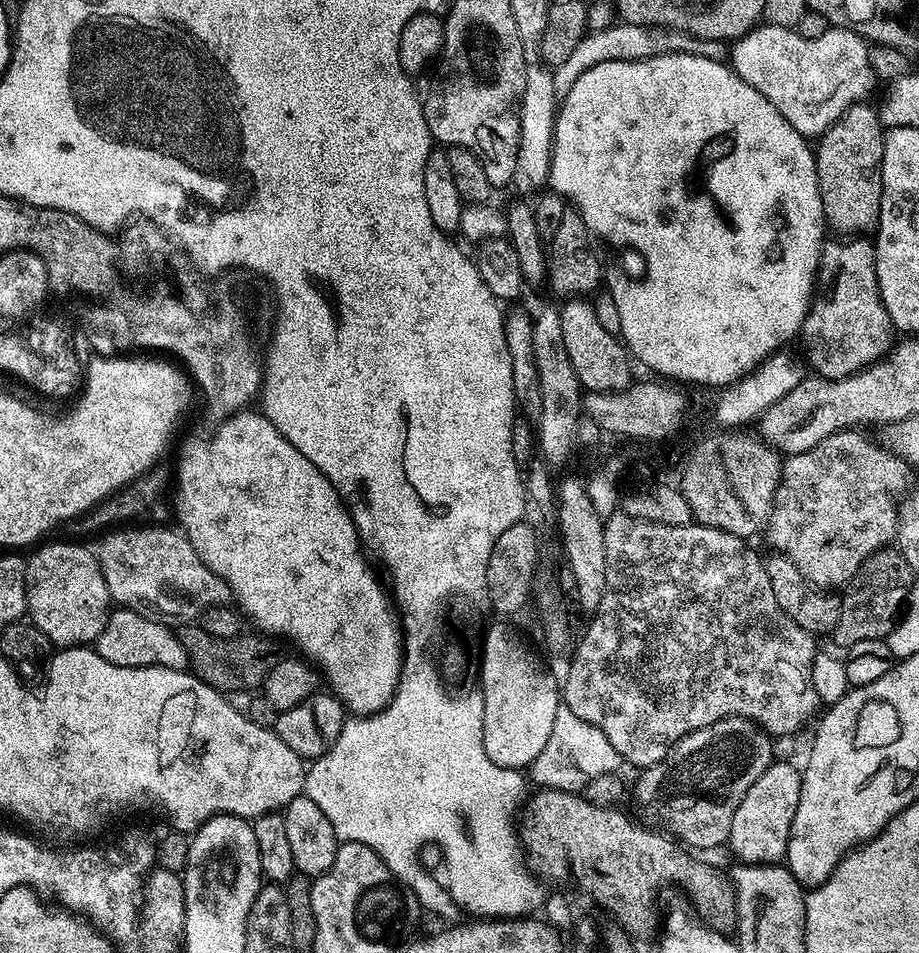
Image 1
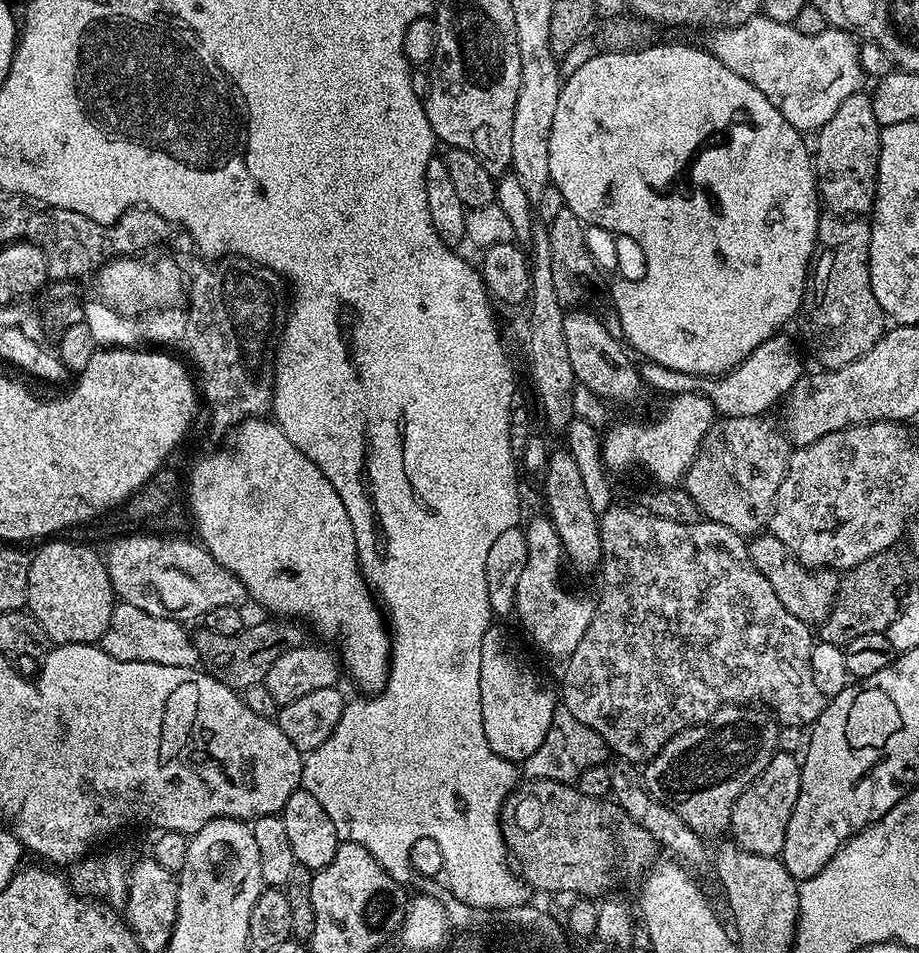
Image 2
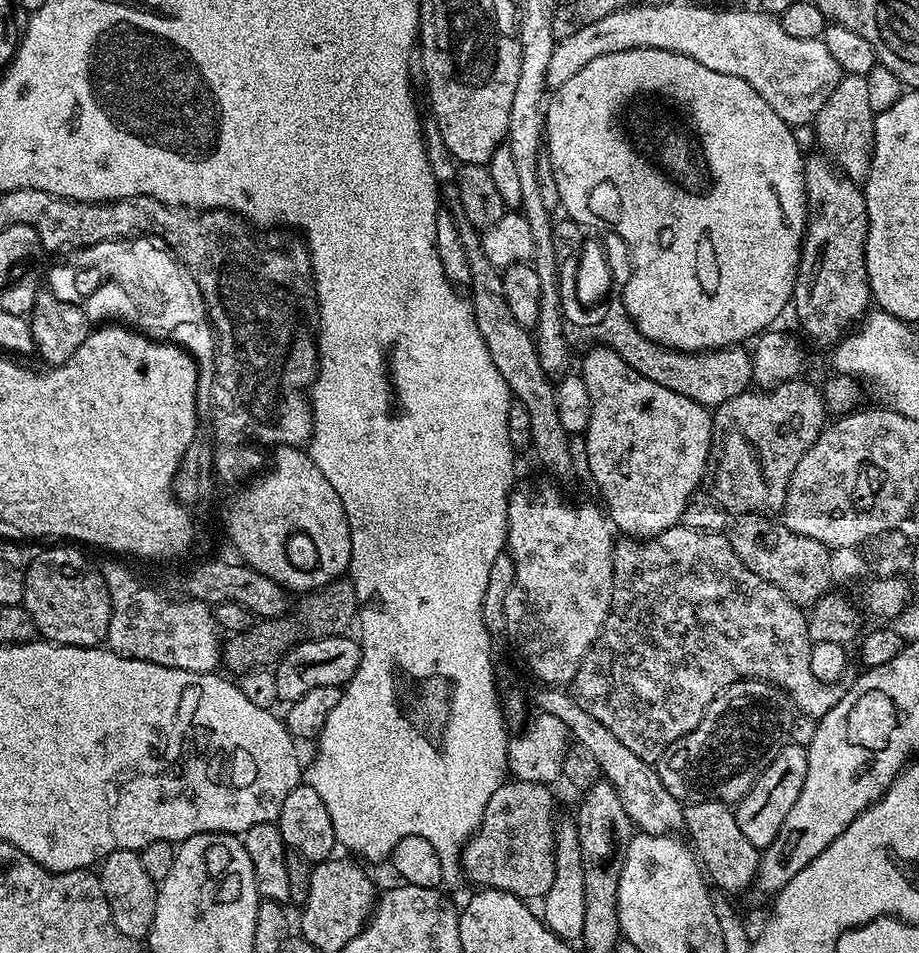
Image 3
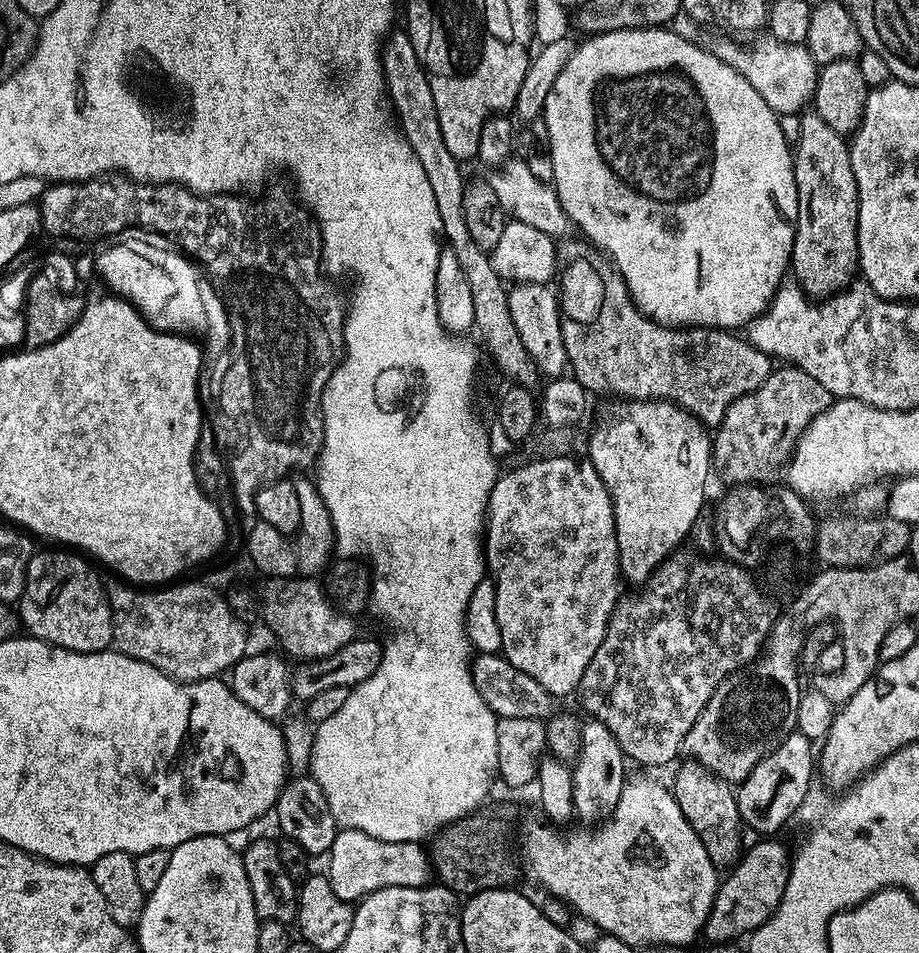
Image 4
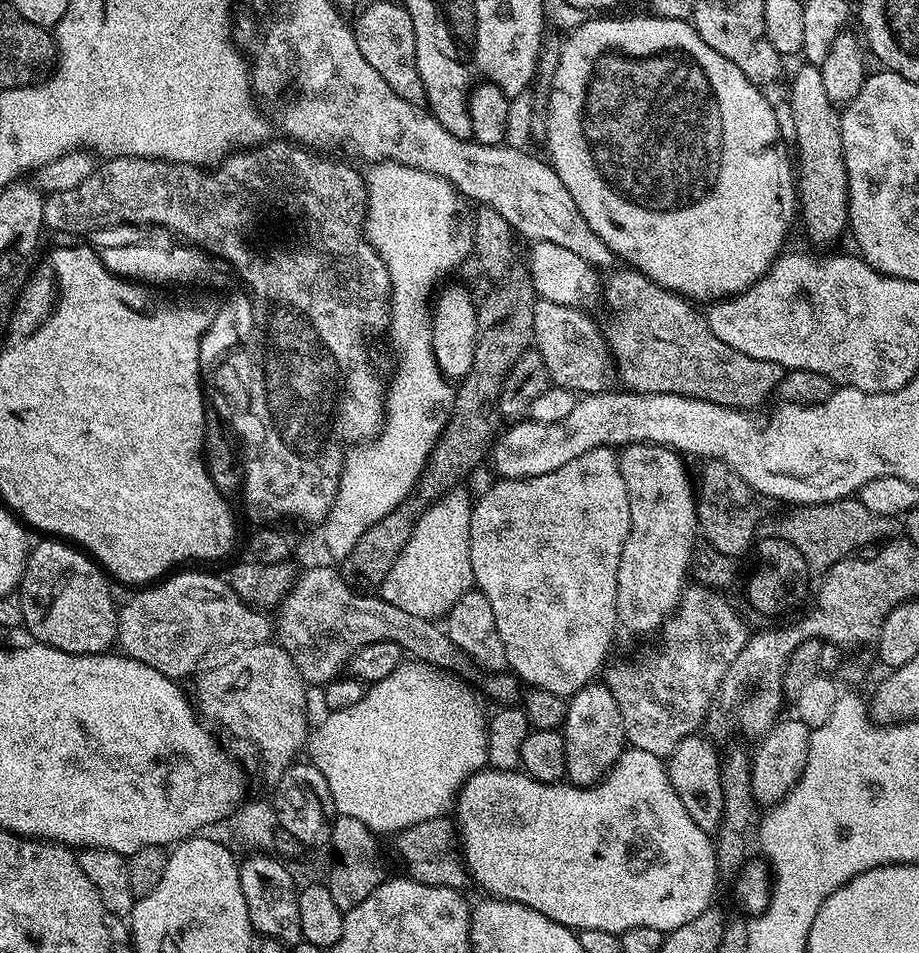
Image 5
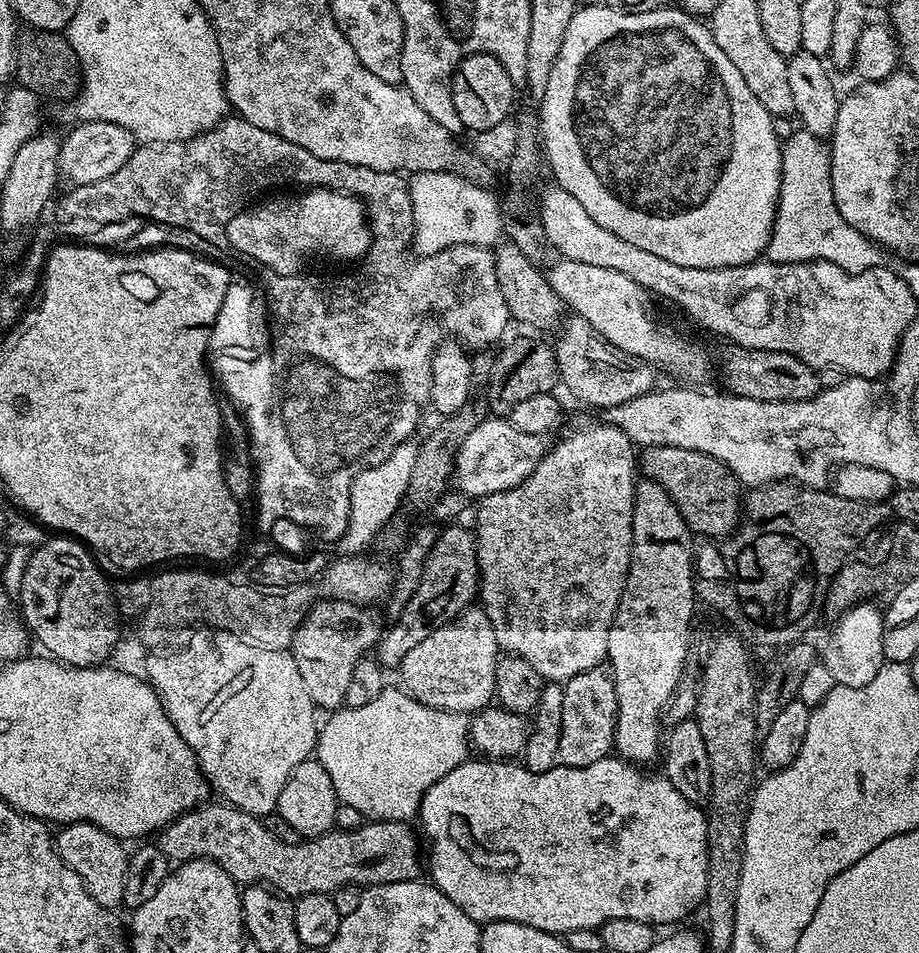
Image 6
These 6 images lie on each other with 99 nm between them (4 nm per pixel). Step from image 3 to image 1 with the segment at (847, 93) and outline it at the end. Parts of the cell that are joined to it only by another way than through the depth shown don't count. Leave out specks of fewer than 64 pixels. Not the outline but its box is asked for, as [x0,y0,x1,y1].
[815,103,886,238]

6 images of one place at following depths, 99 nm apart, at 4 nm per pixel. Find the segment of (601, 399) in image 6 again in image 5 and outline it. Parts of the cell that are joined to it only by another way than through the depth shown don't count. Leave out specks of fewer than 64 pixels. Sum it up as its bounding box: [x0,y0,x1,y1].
[532,299,610,394]

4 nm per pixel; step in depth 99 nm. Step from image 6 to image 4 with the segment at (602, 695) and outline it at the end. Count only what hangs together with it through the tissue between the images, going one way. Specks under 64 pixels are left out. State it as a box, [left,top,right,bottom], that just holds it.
[571,718,626,826]

